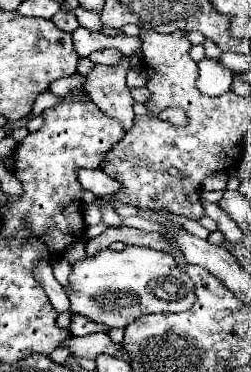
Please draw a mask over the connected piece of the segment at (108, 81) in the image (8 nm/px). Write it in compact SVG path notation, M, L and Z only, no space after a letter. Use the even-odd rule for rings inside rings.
M127 57L123 59L121 65L117 67L105 67L105 65L95 65L95 69L87 75L87 93L91 95L91 101L111 119L119 121L125 129L125 63Z

